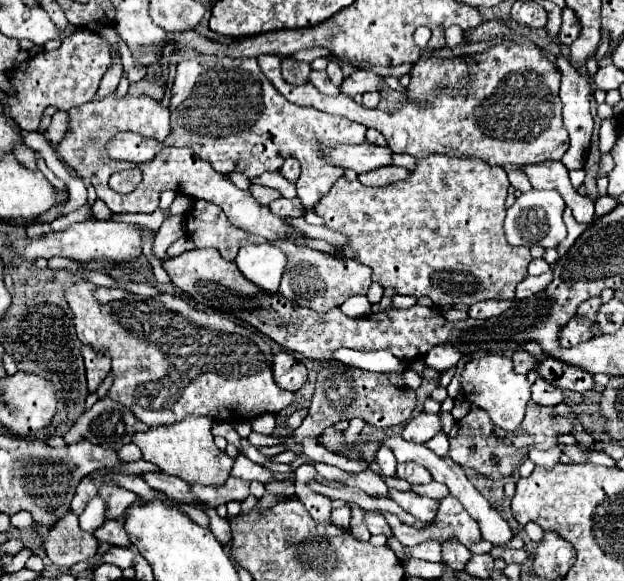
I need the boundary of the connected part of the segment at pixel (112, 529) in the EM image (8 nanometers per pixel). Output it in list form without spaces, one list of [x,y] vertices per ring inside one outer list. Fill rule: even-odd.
[[[105,520],[105,524],[101,528],[95,530],[93,534],[99,542],[111,542],[115,546],[129,546],[131,548],[131,540],[129,534],[125,532],[125,526],[121,520]]]

